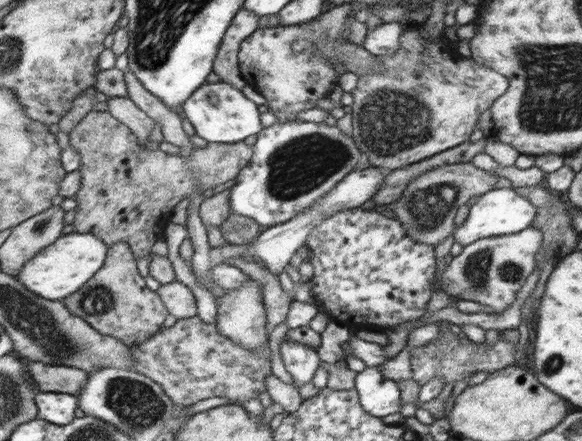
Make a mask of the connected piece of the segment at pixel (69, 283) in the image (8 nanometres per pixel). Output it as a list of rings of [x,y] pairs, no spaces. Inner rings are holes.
[[[72,231],[27,261],[17,279],[31,293],[44,299],[50,301],[65,299],[69,295],[77,294],[75,293],[77,289],[81,289],[98,274],[106,263],[108,248],[108,245],[97,235]]]

